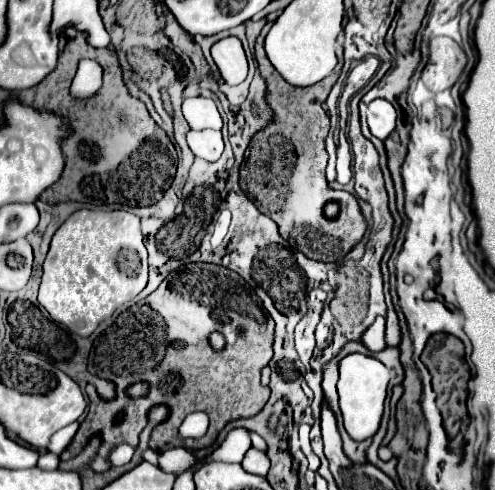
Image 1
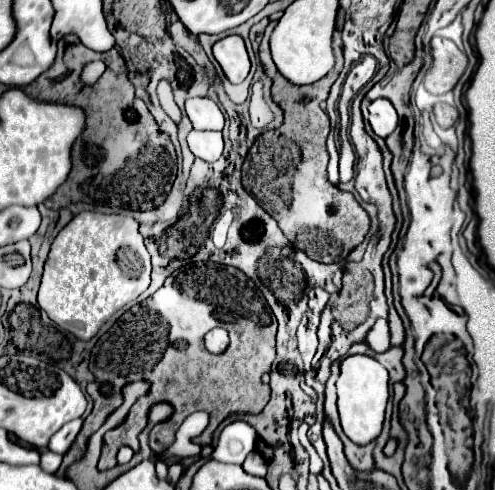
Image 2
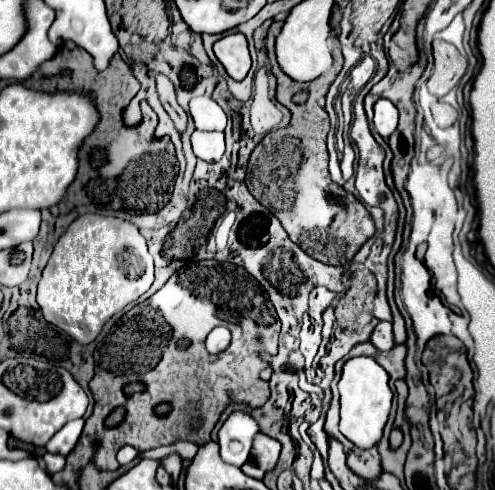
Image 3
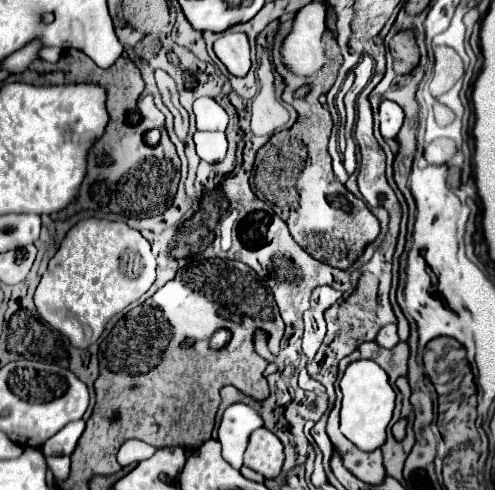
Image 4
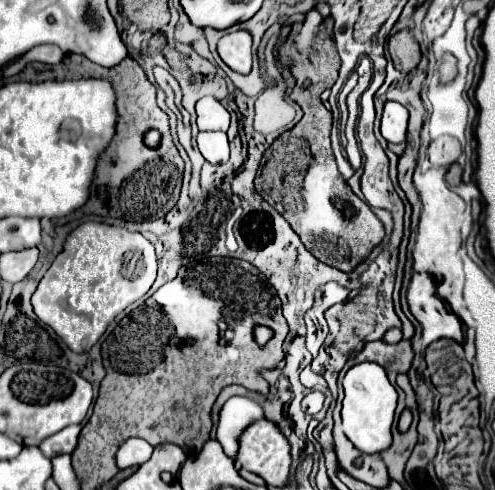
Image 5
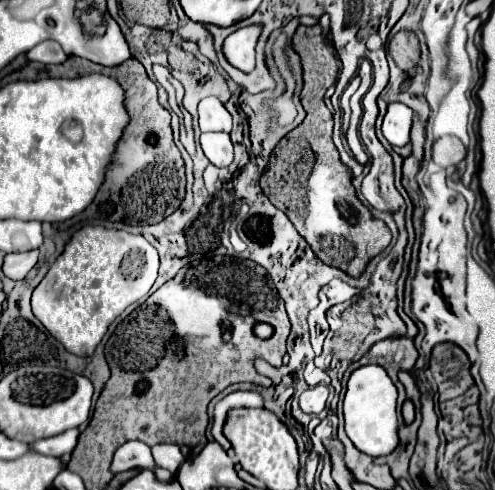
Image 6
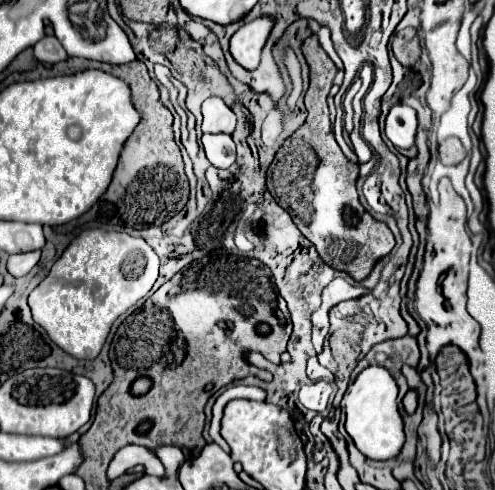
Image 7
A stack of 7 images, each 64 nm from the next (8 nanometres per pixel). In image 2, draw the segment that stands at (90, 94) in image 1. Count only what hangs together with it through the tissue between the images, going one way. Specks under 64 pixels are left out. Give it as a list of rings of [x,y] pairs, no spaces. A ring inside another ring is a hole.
[[[90,62],[90,64],[86,64],[84,70],[82,70],[82,74],[80,74],[80,82],[88,84],[88,86],[94,86],[96,80],[102,76],[104,68],[106,66],[102,62]]]

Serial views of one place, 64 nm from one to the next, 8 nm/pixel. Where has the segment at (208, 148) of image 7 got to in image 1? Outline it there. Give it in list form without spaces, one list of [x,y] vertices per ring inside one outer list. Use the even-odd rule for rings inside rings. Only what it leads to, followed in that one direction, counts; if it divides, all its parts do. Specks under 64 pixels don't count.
[[[190,130],[188,132],[188,146],[194,152],[194,156],[214,162],[220,158],[222,150],[224,150],[224,142],[222,142],[222,134],[220,132],[208,132],[208,130]]]

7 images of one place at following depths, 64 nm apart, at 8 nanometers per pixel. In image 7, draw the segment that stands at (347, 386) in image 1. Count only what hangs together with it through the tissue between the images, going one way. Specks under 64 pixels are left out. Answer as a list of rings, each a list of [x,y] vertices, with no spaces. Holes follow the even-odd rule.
[[[380,366],[364,368],[352,382],[346,398],[346,432],[356,448],[370,460],[390,460],[400,454],[404,444],[404,424],[398,412],[398,386],[394,378]]]

